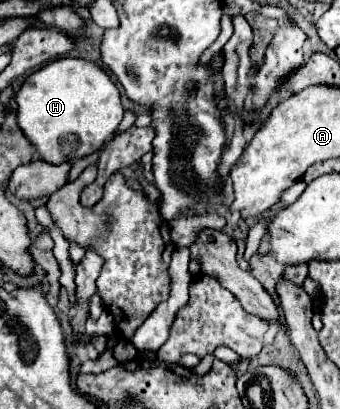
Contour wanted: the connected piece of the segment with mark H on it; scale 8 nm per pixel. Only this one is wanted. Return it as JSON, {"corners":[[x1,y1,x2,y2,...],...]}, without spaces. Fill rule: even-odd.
{"corners":[[59,58,27,76,17,100,17,124,47,164,71,164,103,148,123,118,117,86,93,62]]}

